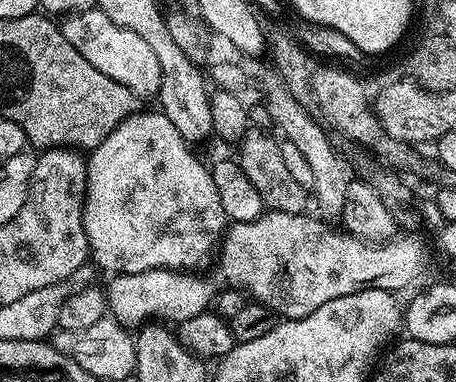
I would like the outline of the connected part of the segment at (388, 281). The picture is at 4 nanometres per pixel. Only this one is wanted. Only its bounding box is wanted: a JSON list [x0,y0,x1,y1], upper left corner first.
[214,211,428,319]

